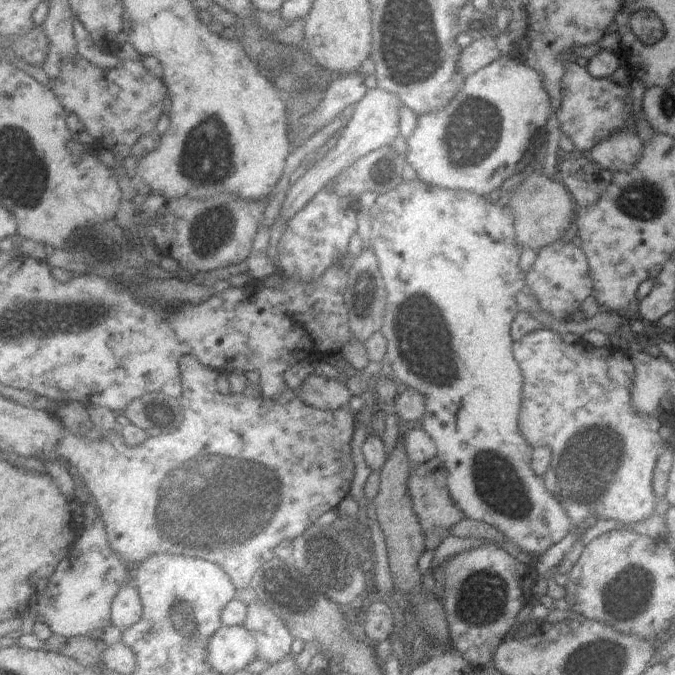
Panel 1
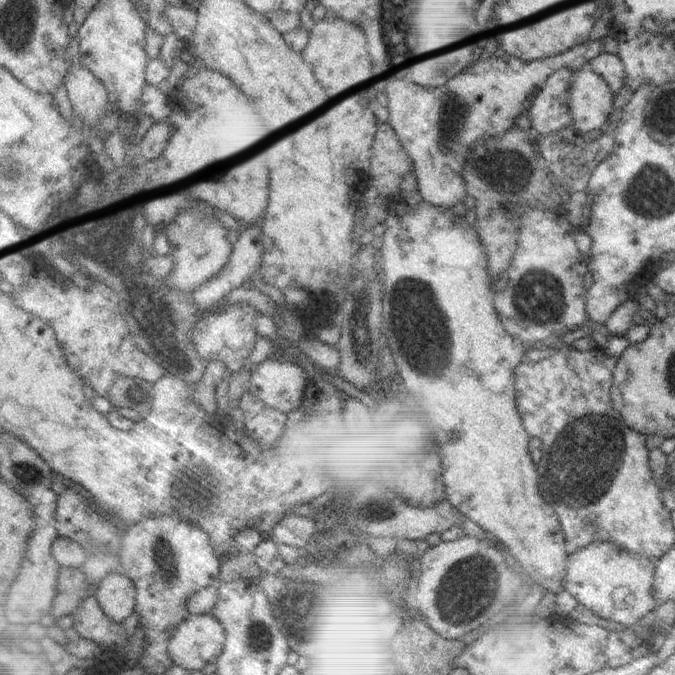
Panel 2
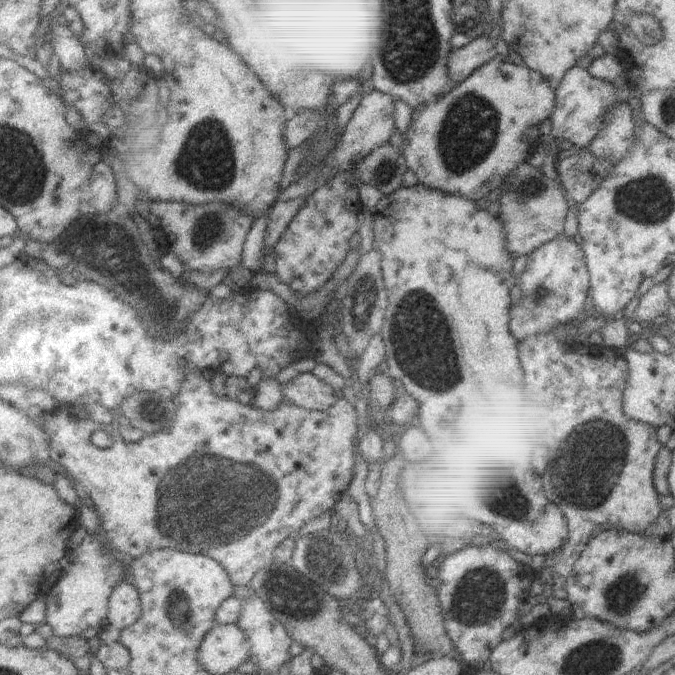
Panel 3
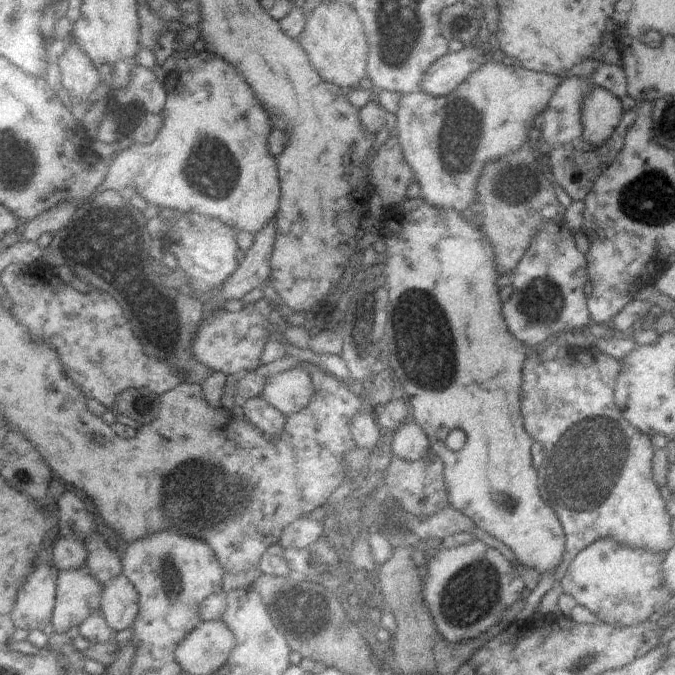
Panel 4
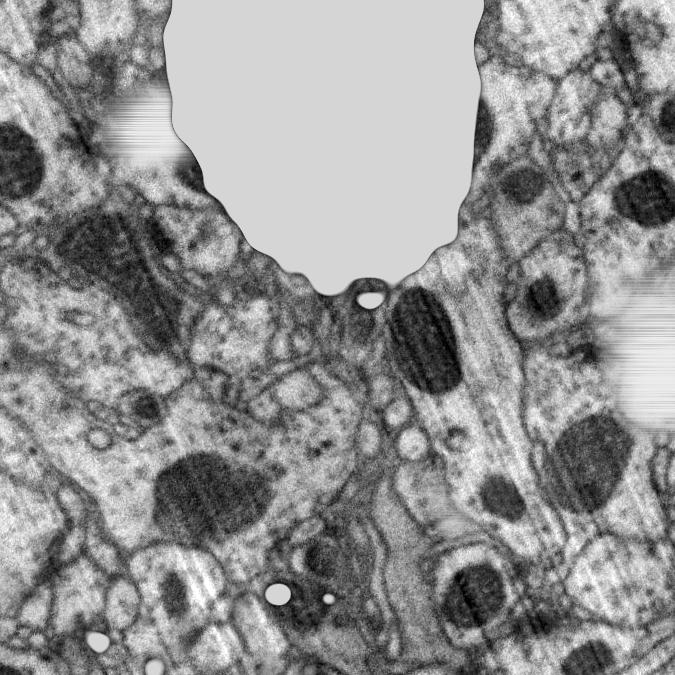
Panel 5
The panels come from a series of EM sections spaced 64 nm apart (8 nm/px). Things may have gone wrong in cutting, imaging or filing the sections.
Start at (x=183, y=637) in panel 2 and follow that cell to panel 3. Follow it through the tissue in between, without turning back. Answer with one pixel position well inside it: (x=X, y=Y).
(x=227, y=648)

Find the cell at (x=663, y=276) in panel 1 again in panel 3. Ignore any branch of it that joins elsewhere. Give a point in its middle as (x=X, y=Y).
(x=655, y=303)

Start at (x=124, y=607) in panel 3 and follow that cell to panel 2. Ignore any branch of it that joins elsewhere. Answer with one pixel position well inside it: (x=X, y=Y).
(x=116, y=595)

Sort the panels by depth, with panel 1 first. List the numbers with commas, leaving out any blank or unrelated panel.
1, 3, 5, 4, 2

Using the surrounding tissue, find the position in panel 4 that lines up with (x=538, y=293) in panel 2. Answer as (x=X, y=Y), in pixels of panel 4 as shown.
(x=540, y=298)

